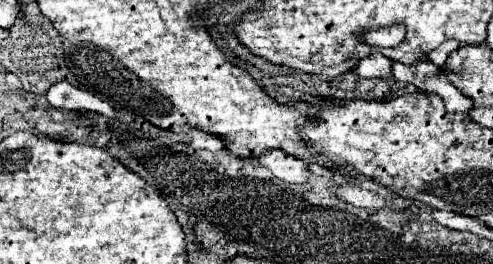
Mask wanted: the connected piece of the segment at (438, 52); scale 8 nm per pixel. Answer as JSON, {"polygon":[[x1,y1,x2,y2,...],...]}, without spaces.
{"polygon":[[447,39,445,43,441,43,437,49,433,49,433,51,429,53,429,59,431,59,437,67,441,67,443,61,447,59,447,55,449,55,453,49,457,49,457,47,459,47,459,43,457,43,455,39]]}

